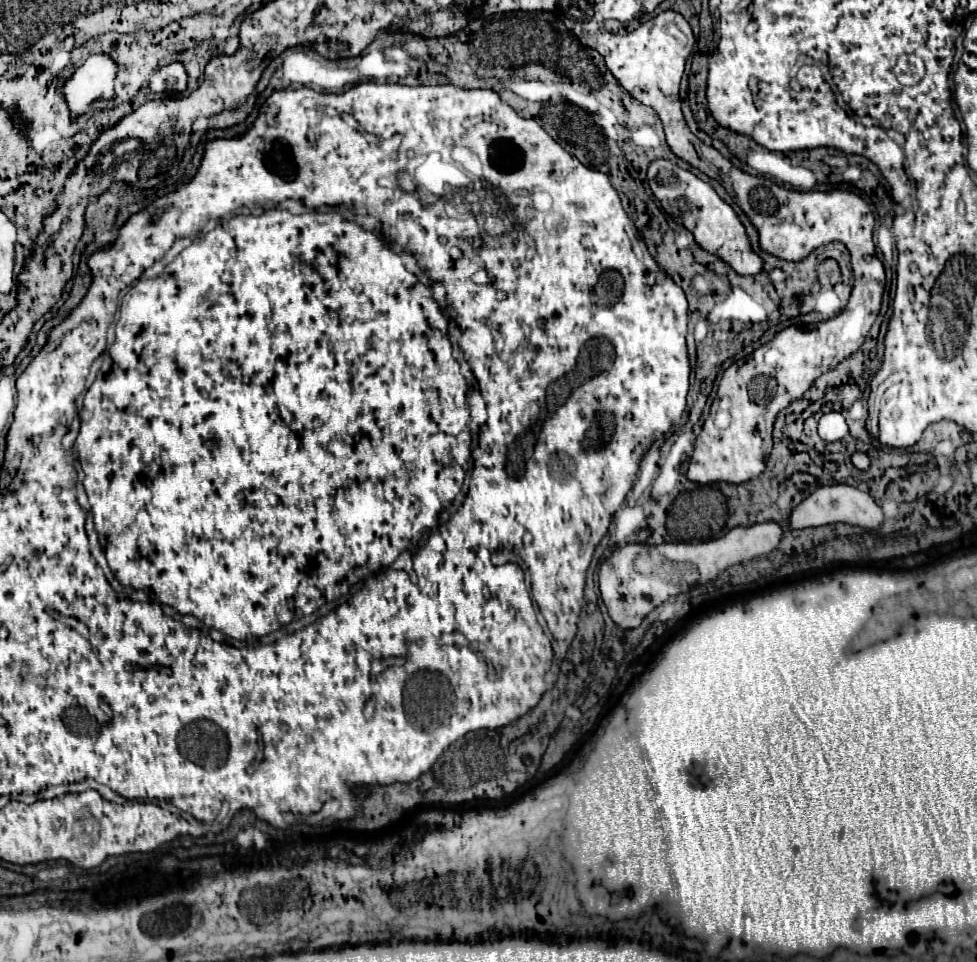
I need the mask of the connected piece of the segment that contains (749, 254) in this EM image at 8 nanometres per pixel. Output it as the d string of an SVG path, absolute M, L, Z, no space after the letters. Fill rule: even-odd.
M656 158L650 162L648 166L648 184L654 192L654 196L658 198L660 206L682 226L686 226L696 242L708 250L710 254L720 256L724 262L728 262L738 274L748 276L748 274L760 274L764 272L764 260L754 252L752 242L746 234L744 224L740 222L738 214L734 212L734 208L730 204L726 204L716 190L700 180L696 174L692 174L690 170L684 170L676 164L672 164L666 158Z

